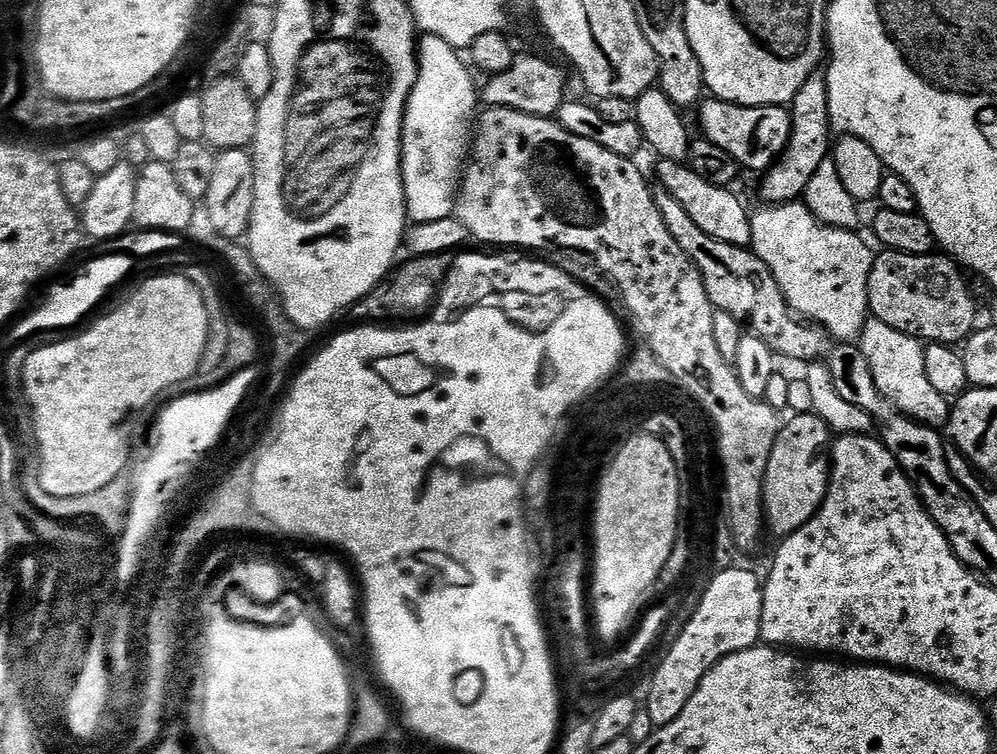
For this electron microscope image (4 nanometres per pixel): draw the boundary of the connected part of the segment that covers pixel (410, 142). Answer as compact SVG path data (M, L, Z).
M419 37L416 81L404 107L404 125L400 135L400 177L404 180L404 201L409 217L418 224L438 222L438 218L455 213L456 193L460 191L460 181L470 156L478 93L468 73L469 65L465 61L463 64L460 56L461 53L442 38Z

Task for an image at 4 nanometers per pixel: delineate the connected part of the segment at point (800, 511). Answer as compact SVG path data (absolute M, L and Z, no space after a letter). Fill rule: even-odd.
M796 414L792 421L781 427L778 438L774 442L774 450L770 454L770 462L766 466L764 479L764 519L769 533L776 538L789 536L797 532L802 525L820 509L824 496L828 492L830 479L830 453L834 443L834 433L824 419L815 414Z

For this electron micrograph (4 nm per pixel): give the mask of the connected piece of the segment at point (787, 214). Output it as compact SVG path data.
M804 202L760 206L751 217L751 251L766 262L793 313L821 324L837 341L859 337L870 316L868 283L874 259L860 234L823 224Z

